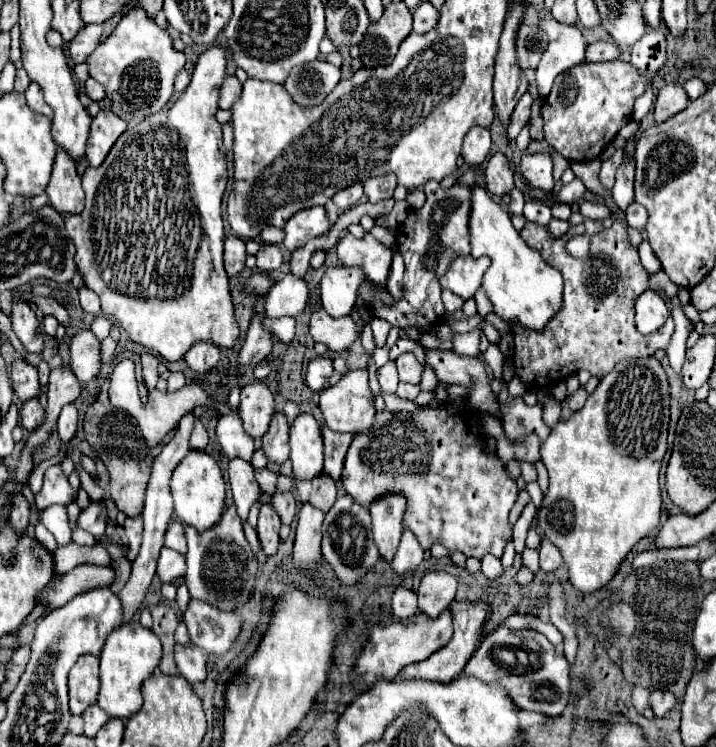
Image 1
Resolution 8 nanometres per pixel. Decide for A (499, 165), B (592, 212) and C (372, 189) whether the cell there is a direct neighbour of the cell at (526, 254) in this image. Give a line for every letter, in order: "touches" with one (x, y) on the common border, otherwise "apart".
A: touches (490, 194)
B: apart
C: apart

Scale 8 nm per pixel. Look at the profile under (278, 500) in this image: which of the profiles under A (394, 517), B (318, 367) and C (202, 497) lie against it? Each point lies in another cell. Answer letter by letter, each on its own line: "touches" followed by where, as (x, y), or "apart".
A: apart
B: apart
C: apart

